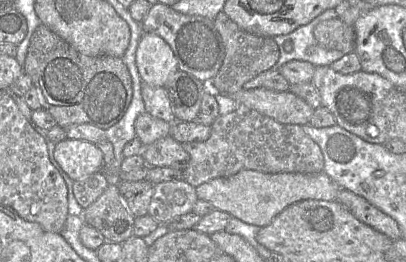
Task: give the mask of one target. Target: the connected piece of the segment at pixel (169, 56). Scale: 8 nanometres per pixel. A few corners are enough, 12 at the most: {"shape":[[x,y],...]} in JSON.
{"shape":[[143,33],[136,64],[143,83],[164,87],[179,70],[169,44]]}

